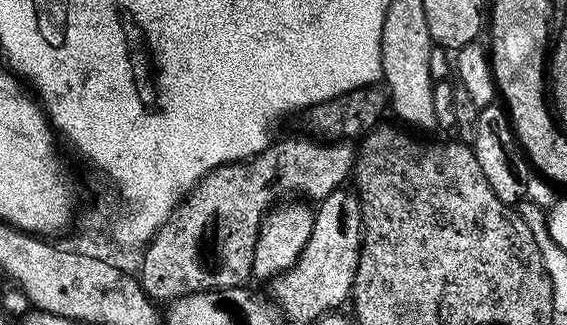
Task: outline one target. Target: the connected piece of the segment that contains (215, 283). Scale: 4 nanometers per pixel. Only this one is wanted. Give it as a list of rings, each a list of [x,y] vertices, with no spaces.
[[[311,136],[305,137],[288,137],[285,141],[279,139],[273,140],[267,149],[264,149],[256,157],[250,157],[247,161],[232,161],[229,165],[219,165],[214,171],[207,173],[200,182],[198,182],[191,191],[176,206],[175,213],[169,217],[167,223],[156,233],[156,236],[148,242],[143,250],[144,262],[140,265],[140,273],[138,272],[138,280],[140,286],[146,291],[146,295],[151,297],[157,303],[167,303],[186,296],[187,293],[201,293],[202,291],[210,291],[211,289],[238,289],[245,284],[244,280],[252,277],[252,264],[254,263],[254,247],[258,243],[258,235],[260,234],[260,224],[264,222],[264,215],[269,209],[273,208],[277,203],[283,202],[285,199],[307,199],[312,203],[323,201],[326,195],[330,195],[335,189],[341,188],[345,184],[344,181],[349,180],[350,174],[354,169],[354,149],[347,141],[333,141],[325,143],[320,139],[313,139]]]

